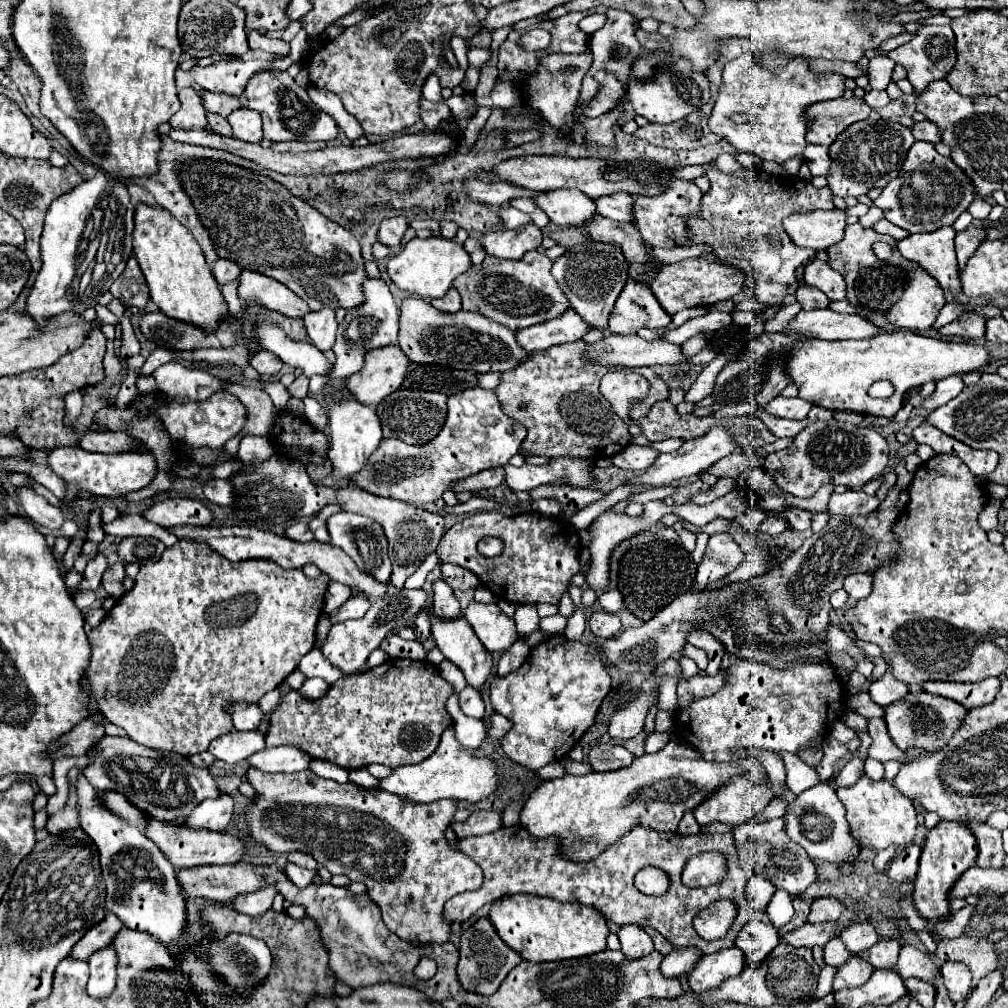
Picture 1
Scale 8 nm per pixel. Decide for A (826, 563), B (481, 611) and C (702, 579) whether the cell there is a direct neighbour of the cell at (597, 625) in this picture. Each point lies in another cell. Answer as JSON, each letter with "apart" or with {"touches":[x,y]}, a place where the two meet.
{"A":{"touches":[612,636]},"B":"apart","C":"apart"}

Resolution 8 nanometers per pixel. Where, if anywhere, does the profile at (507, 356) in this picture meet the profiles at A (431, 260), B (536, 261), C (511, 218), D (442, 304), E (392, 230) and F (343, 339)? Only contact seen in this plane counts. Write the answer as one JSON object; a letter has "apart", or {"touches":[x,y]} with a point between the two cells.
{"A":{"touches":[418,297]},"B":{"touches":[496,322]},"C":"apart","D":{"touches":[442,310]},"E":"apart","F":{"touches":[398,324]}}

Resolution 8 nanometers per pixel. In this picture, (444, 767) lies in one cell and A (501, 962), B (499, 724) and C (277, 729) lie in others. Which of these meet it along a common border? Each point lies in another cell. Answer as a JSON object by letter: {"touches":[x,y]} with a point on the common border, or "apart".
{"A":"apart","B":"apart","C":{"touches":[429,755]}}

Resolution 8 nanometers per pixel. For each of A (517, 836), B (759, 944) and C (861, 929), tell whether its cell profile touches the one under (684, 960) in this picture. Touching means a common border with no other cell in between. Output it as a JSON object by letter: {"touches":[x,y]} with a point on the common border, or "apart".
{"A":{"touches":[689,944]},"B":"apart","C":"apart"}

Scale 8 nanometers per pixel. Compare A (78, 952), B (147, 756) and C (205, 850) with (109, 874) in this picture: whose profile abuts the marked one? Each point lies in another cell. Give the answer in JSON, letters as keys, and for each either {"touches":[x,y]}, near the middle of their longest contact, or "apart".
{"A":{"touches":[117,916]},"B":{"touches":[89,782]},"C":{"touches":[159,849]}}

